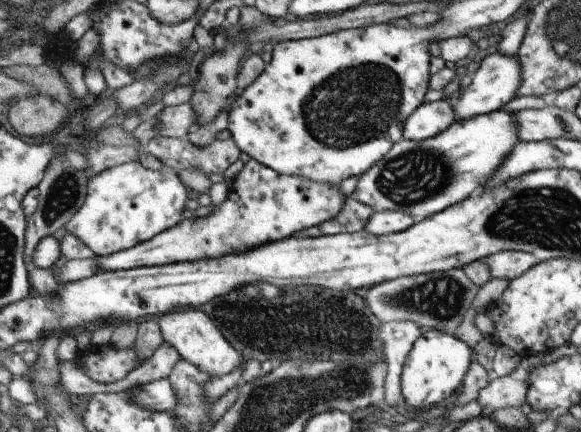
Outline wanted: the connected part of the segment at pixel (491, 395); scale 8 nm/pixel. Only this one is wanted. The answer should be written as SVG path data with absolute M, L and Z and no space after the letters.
M524 373L509 374L502 378L494 376L480 392L477 399L480 407L491 408L492 411L504 407L520 407L525 402L527 392L525 376Z

